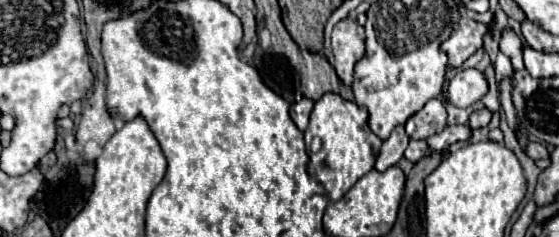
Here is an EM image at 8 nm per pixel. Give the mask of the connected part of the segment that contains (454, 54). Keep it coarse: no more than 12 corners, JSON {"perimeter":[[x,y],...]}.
{"perimeter":[[461,18],[441,42],[447,68],[459,68],[483,46],[487,26]]}

